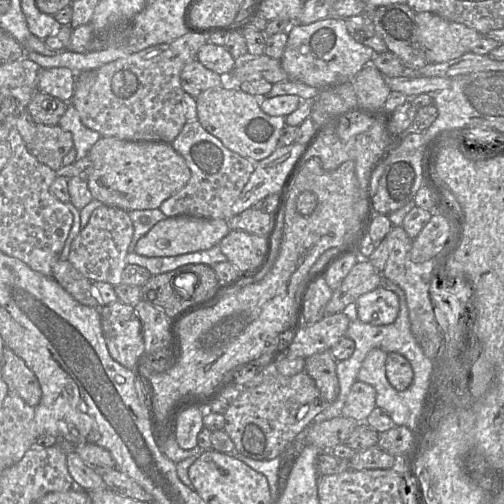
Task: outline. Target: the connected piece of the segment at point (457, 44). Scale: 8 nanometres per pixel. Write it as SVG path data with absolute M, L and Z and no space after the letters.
M431 12L416 13L416 22L428 64L458 58L470 52L474 43L484 36L473 28Z

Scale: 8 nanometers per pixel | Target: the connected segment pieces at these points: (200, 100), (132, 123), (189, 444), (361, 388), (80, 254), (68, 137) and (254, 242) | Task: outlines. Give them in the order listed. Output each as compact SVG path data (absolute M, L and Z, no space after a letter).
M213 88L196 97L197 118L202 127L221 141L229 150L253 162L268 157L278 147L278 140L286 126L285 117L270 116L260 107L264 96L254 96L239 88Z
M186 33L172 42L154 45L97 69L75 74L74 94L70 104L76 108L81 122L101 136L171 144L186 123L181 71L187 63L196 59L199 49L208 42L208 37L209 35Z
M191 405L178 416L175 437L180 448L190 450L197 446L197 437L204 428L203 416L207 406Z
M357 380L348 394L342 416L365 422L376 407L376 395L377 392L371 385Z
M102 205L92 212L87 225L73 240L68 261L91 282L101 281L112 286L121 284L122 272L127 265L126 256L133 233L133 223L127 211Z
M38 124L28 150L39 162L57 172L62 167L64 156L73 145L71 132L63 130L59 125Z
M230 230L219 247L227 261L240 270L240 274L263 264L269 249L264 236L243 230Z

